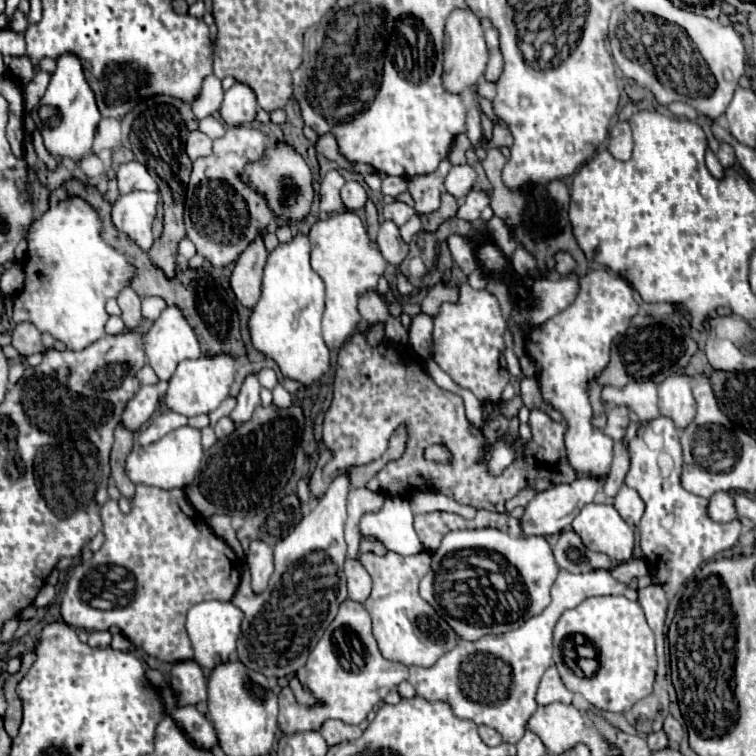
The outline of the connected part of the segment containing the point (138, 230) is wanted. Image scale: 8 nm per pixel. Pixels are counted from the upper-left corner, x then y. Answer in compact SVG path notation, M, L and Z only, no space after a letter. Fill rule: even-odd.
M130 192L120 196L112 208L116 230L122 230L142 250L150 250L154 244L152 222L156 216L156 198L158 194L154 192Z

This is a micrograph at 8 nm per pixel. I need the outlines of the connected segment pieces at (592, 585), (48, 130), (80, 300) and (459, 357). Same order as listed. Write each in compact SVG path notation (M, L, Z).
M560 570L552 590L552 602L542 614L526 620L512 632L490 634L476 642L460 640L454 650L444 654L434 666L412 666L408 682L414 686L416 694L428 702L446 702L458 718L472 720L478 726L490 726L498 730L504 742L518 744L526 732L526 722L538 708L534 700L538 682L542 674L552 666L552 632L558 618L564 614L564 610L578 606L584 598L610 594L636 598L636 592L614 580L608 570L592 570L586 574L570 574L568 570Z
M62 54L56 60L56 64L58 64L58 68L52 74L48 90L42 96L40 104L48 104L48 106L58 108L62 118L60 118L58 126L54 126L54 128L46 126L38 116L34 118L34 122L36 122L36 130L40 130L40 134L42 134L46 150L52 156L60 156L60 160L68 158L72 162L80 162L80 160L84 160L86 156L92 154L92 144L94 144L94 134L96 134L98 122L100 122L100 112L98 112L94 94L92 94L86 78L84 78L80 60L72 54Z
M66 198L32 222L32 230L28 234L28 260L24 268L26 286L14 298L14 322L32 322L40 332L46 332L64 342L68 350L84 350L106 334L104 324L108 314L104 304L108 298L118 296L118 292L130 284L134 268L126 262L124 254L102 240L100 228L102 222L98 220L98 214L80 198Z
M470 284L460 286L458 302L446 302L434 316L434 360L460 386L486 404L500 404L502 390L508 384L504 360L504 318L498 300L486 290L474 290Z

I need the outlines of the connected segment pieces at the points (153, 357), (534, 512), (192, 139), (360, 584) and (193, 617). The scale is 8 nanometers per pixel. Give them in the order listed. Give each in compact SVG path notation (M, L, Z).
M168 306L160 314L160 318L152 324L148 334L144 334L144 344L146 344L146 358L148 358L150 366L154 368L154 372L158 374L160 380L170 380L178 362L182 362L186 358L204 356L196 330L190 326L190 322L186 322L186 316L176 306Z
M578 476L574 482L570 484L556 484L550 490L544 490L540 494L536 494L528 506L526 512L522 516L522 532L526 536L550 536L556 534L560 530L564 530L566 526L572 524L572 520L578 516L578 512L582 510L584 504L590 504L598 492L602 484L602 478L596 476Z
M200 130L190 132L188 140L186 140L186 152L190 156L190 160L196 160L200 156L210 156L212 154L212 140L202 134Z
M346 558L344 572L348 578L348 598L354 602L366 602L366 598L370 596L370 590L372 590L372 580L370 580L370 574L366 572L366 568L358 560Z
M210 600L210 602L200 602L198 606L192 606L188 612L188 620L186 620L186 630L192 642L192 650L194 650L194 660L206 668L212 670L214 666L226 662L230 658L230 654L236 650L236 640L240 634L240 622L242 622L242 610L232 606L232 602L218 602L218 600Z

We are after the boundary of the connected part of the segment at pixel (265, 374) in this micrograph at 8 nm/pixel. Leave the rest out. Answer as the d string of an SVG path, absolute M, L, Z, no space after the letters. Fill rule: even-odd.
M262 368L262 370L258 372L258 380L260 380L260 384L262 384L264 388L268 388L268 390L272 390L272 388L278 384L278 376L276 376L276 372L274 372L272 368Z

